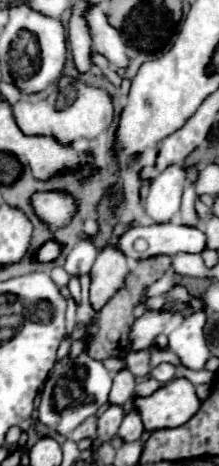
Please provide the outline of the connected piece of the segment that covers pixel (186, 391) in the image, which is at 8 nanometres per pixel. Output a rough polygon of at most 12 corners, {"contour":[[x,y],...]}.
{"contour":[[170,381],[136,407],[148,431],[180,427],[200,409],[196,387]]}

